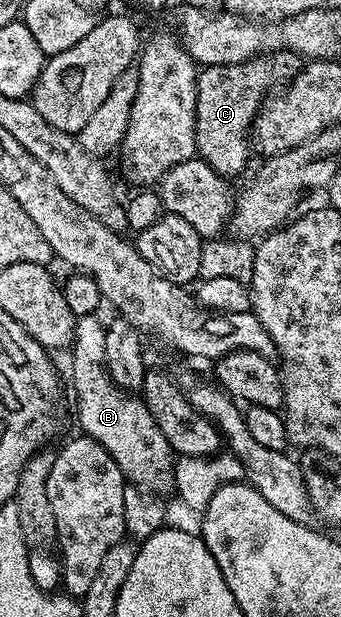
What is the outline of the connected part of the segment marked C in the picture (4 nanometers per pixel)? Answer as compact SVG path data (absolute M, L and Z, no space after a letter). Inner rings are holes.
M278 49L268 55L261 55L248 67L244 64L204 66L197 75L197 157L206 161L220 177L234 179L239 176L249 161L250 133L263 100L262 94L253 90L253 80L261 81L264 77L270 77L273 81L288 83L302 68L302 57L289 49Z

